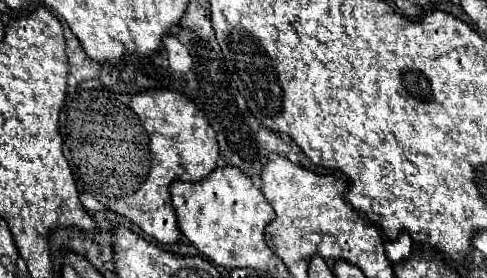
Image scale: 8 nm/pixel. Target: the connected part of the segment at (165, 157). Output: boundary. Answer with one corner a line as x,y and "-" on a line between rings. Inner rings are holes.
82,81
76,91
70,91
66,103
60,111
60,133
64,139
64,155
76,177
76,187
90,193
106,209
128,217
146,235
160,243
172,245
180,241
178,219
170,201
172,181
202,181
216,169
218,141
216,133
198,111
198,107
188,101
178,91
154,89
138,95
120,93
112,87
104,87
98,81

